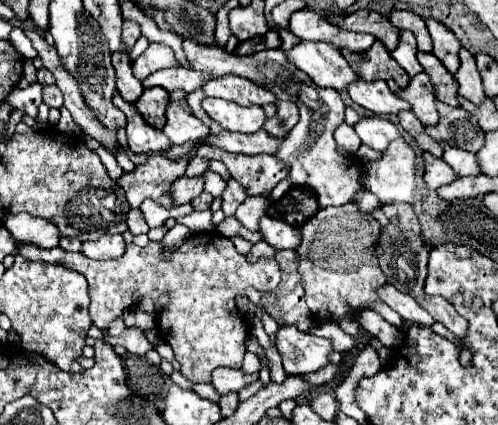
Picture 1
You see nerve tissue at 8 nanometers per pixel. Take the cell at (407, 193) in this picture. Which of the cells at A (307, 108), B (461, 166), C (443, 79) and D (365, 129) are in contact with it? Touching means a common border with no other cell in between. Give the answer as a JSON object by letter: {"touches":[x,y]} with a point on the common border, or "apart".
{"A":{"touches":[361,178]},"B":"apart","C":"apart","D":{"touches":[389,143]}}

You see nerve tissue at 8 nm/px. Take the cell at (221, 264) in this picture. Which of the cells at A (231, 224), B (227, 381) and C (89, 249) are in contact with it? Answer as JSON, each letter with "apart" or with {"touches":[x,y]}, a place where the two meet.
{"A":{"touches":[221,235]},"B":{"touches":[223,366]},"C":{"touches":[103,260]}}

